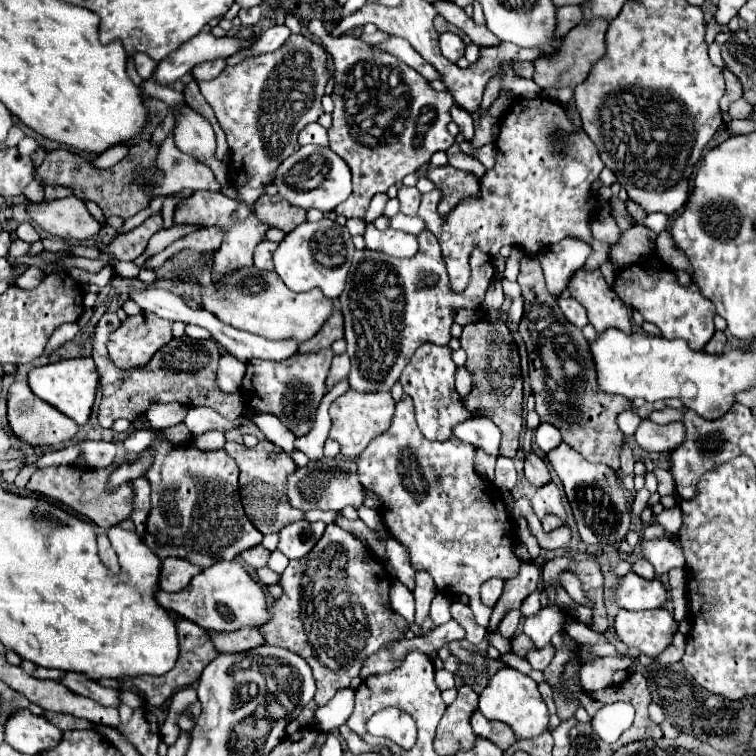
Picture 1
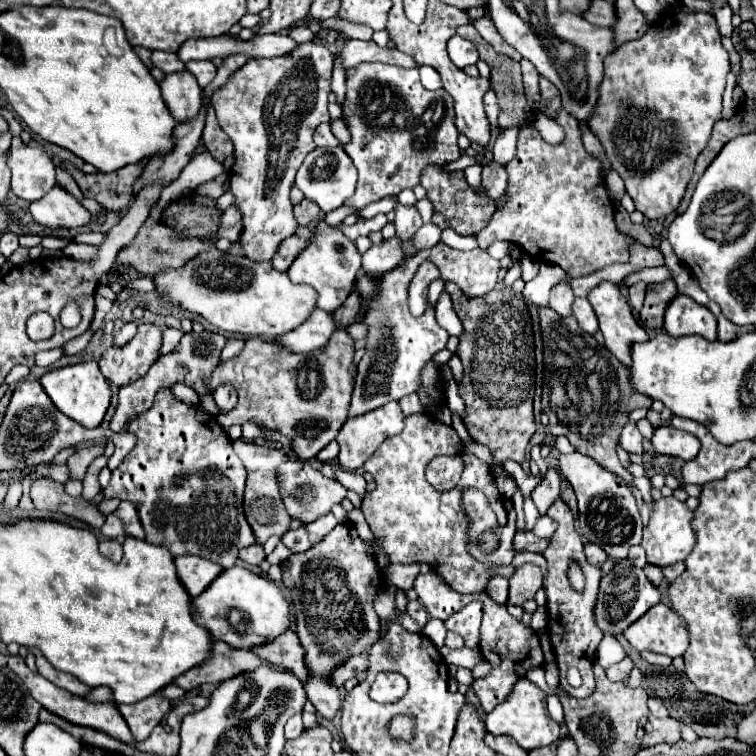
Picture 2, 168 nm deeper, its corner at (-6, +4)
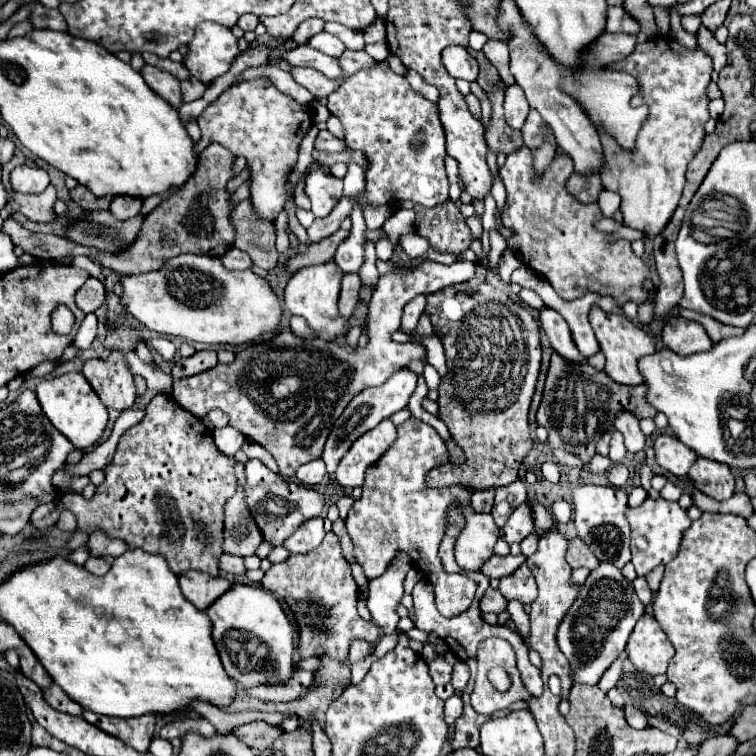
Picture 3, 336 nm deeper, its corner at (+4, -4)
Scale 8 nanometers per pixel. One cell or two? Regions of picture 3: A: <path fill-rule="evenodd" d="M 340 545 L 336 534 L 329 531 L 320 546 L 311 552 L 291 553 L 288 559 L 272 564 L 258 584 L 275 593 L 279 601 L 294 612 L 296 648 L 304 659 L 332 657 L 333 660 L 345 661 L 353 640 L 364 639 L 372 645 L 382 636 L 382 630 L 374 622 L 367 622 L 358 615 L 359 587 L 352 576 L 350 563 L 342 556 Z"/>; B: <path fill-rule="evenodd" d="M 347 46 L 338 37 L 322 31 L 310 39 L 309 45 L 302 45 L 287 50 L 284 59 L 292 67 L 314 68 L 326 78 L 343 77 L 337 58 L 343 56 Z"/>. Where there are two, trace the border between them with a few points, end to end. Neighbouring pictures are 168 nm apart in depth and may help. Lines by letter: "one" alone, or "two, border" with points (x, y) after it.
A: one
B: two, border (308, 45), (322, 52), (336, 59)

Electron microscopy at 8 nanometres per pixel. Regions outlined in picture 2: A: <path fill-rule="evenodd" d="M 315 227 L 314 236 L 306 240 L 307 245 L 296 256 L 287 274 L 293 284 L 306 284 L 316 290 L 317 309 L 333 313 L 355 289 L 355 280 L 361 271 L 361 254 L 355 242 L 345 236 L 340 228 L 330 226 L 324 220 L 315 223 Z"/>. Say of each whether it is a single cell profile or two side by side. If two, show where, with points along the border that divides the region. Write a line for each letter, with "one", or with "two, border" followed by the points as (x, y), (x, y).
A: one

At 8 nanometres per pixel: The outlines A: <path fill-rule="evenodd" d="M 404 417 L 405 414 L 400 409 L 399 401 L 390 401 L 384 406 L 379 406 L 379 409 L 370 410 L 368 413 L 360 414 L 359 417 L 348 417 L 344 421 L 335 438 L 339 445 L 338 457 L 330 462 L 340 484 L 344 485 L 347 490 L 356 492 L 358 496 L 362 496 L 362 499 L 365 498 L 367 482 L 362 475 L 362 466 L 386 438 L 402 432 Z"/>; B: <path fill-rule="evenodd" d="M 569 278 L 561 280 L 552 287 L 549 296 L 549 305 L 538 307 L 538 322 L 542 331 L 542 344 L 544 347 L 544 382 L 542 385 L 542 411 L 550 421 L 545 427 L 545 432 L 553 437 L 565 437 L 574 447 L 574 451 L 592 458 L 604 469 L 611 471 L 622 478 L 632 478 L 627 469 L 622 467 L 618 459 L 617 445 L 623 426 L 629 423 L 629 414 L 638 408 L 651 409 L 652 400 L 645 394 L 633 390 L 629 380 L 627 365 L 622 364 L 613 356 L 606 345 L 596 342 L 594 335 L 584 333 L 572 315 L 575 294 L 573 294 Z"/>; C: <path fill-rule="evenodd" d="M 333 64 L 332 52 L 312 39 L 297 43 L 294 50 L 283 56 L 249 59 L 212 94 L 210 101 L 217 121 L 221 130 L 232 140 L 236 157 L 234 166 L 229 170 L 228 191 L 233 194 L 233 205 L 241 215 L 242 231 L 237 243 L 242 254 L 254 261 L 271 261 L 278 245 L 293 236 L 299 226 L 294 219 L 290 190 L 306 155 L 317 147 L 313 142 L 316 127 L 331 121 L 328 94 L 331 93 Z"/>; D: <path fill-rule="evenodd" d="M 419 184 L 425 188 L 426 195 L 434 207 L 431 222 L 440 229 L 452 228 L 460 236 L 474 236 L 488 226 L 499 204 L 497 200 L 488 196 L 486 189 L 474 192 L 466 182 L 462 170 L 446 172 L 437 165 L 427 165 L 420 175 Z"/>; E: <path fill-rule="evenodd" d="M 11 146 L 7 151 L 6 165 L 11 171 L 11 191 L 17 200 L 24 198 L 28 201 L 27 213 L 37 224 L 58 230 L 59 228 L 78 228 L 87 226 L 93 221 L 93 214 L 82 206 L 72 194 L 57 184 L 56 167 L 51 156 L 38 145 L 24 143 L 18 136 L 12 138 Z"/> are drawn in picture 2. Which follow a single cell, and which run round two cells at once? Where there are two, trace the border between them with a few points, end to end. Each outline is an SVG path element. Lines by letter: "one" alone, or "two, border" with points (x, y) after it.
A: two, border (336, 459), (345, 469), (361, 471)
B: two, border (549, 304), (558, 313), (565, 316), (571, 315)
C: one
D: one
E: two, border (56, 182), (43, 196), (29, 203)

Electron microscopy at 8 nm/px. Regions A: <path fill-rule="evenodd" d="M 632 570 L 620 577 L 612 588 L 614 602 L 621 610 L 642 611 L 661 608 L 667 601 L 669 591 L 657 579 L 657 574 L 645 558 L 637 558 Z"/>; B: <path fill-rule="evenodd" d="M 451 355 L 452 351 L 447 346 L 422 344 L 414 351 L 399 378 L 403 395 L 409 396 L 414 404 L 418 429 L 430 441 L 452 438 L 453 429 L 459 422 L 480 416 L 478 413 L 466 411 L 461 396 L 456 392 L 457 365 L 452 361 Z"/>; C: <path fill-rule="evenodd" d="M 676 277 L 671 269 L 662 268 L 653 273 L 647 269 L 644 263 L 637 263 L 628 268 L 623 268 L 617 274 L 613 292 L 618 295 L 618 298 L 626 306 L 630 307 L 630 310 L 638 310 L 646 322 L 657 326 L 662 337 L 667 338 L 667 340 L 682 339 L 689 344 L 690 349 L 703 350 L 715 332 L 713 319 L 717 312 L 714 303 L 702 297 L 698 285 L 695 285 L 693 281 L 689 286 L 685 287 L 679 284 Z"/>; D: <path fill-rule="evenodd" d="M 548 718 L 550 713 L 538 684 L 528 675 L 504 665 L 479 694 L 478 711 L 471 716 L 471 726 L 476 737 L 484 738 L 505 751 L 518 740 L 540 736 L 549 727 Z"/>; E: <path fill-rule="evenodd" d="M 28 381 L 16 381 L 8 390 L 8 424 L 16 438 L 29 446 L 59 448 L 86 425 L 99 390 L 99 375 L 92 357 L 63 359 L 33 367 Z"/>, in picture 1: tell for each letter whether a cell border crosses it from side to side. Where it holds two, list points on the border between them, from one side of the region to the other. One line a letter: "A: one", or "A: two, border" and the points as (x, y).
A: two, border (631, 570), (641, 577), (656, 579)
B: one
C: one
D: two, border (478, 711), (488, 720), (501, 721), (510, 729), (517, 740)
E: two, border (28, 381), (29, 388), (39, 398), (44, 399), (67, 415), (78, 427)

